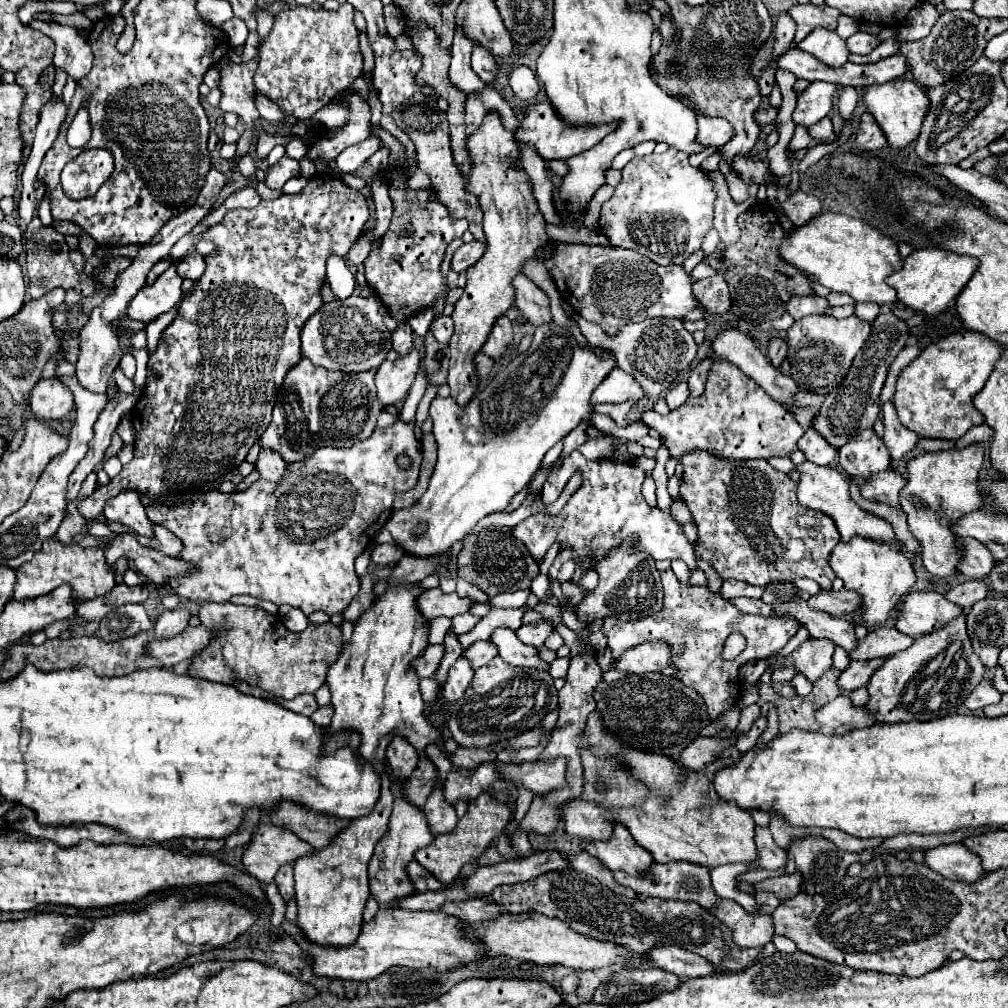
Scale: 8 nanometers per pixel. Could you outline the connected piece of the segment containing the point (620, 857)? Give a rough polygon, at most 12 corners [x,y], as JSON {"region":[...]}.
{"region":[[622,823],[584,849],[610,871],[646,873],[654,863]]}

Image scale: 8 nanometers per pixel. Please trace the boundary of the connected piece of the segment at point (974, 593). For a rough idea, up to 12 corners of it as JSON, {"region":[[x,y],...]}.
{"region":[[984,581],[950,589],[946,599],[968,611],[990,591]]}

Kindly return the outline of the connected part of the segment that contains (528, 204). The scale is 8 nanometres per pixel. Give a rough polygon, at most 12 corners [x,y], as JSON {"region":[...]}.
{"region":[[490,111],[466,139],[486,253],[454,303],[450,397],[548,243],[514,133]]}

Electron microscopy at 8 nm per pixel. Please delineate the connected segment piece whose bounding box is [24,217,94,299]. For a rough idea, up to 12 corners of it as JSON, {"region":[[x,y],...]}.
{"region":[[38,217],[26,229],[28,293],[54,287],[94,295],[78,273],[64,235]]}

